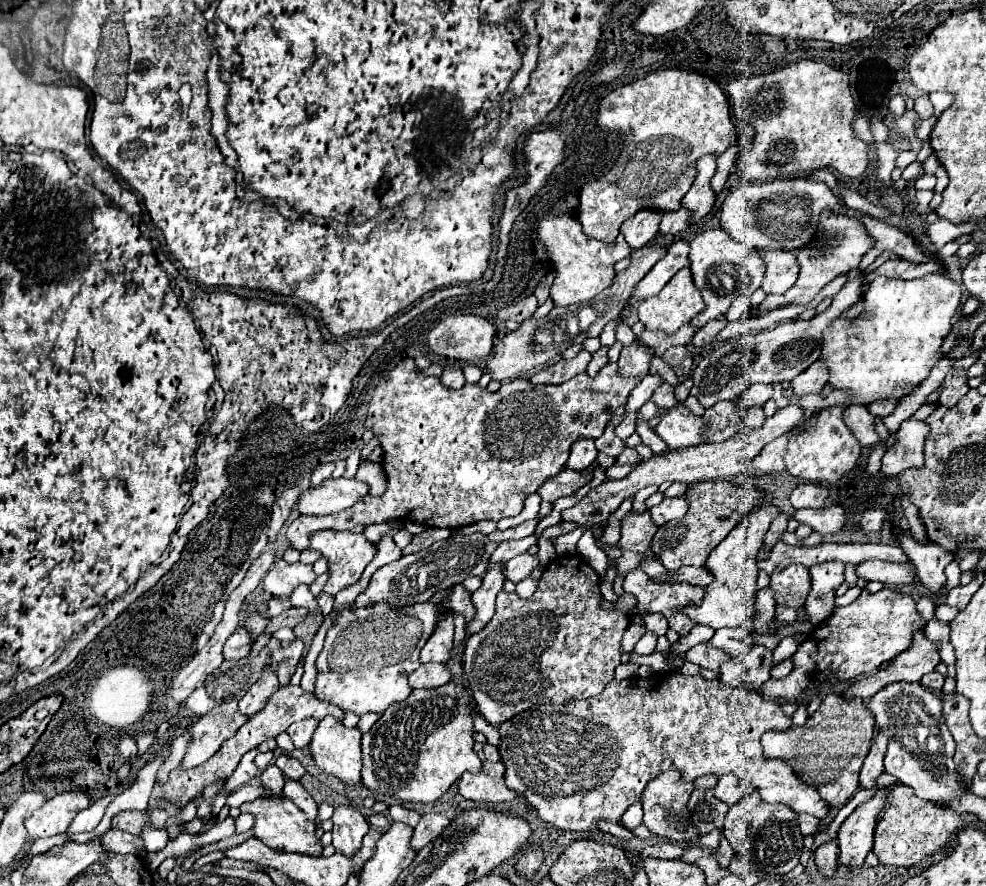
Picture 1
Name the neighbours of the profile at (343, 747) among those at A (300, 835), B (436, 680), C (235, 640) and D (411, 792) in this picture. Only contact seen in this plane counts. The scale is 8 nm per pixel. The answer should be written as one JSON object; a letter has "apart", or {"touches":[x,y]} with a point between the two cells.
{"A":"apart","B":"apart","C":"apart","D":{"touches":[362,759]}}

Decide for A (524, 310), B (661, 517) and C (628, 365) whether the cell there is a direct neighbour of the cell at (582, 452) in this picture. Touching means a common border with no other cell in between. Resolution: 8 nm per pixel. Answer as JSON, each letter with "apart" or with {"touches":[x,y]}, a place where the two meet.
{"A":"apart","B":"apart","C":"apart"}

